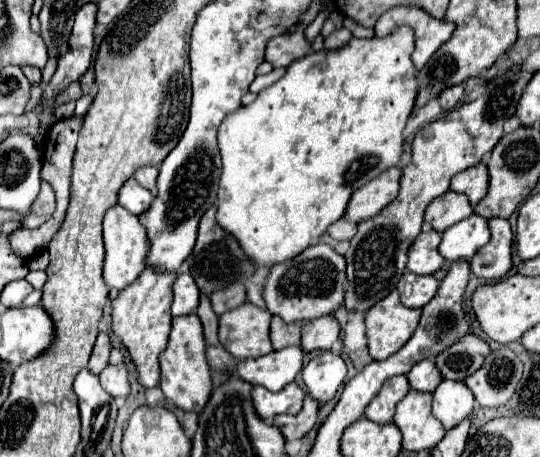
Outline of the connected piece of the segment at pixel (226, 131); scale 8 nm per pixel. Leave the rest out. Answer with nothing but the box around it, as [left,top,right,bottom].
[217,26,417,270]

